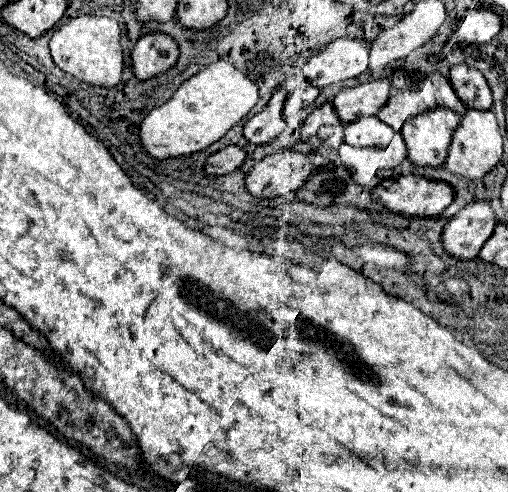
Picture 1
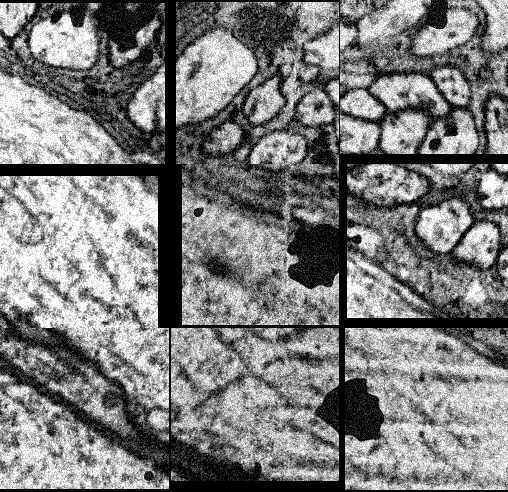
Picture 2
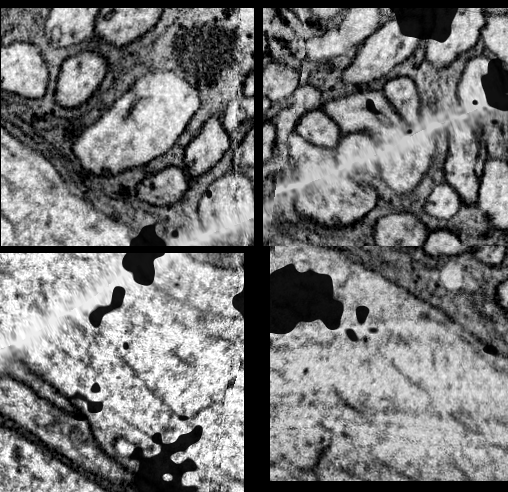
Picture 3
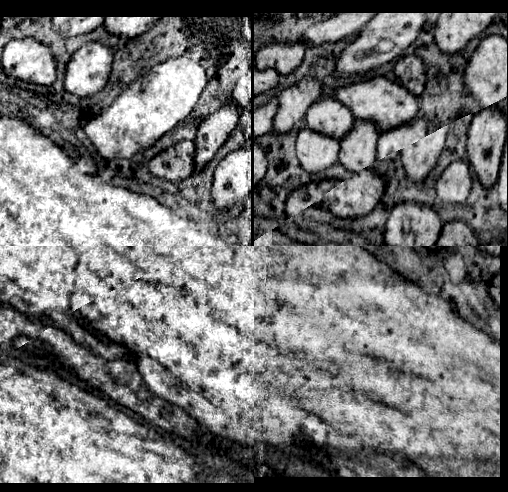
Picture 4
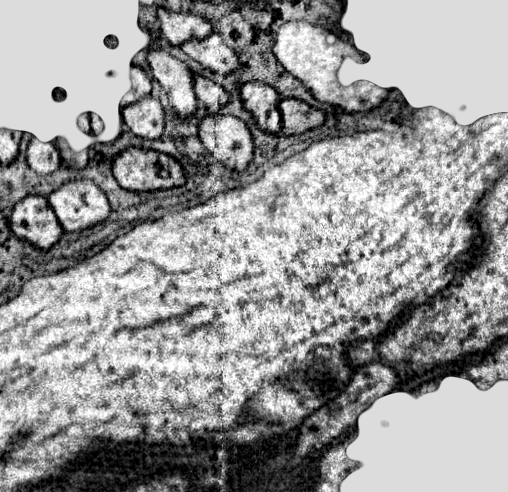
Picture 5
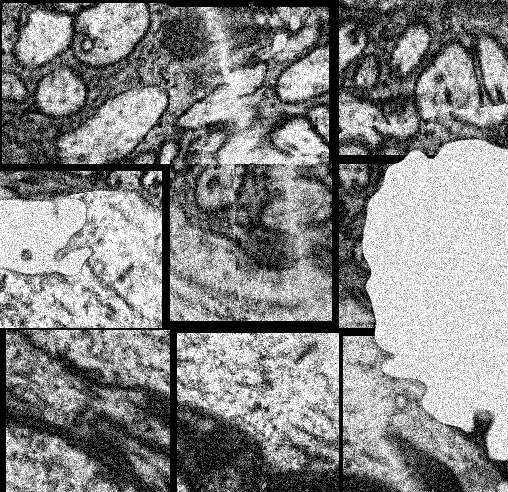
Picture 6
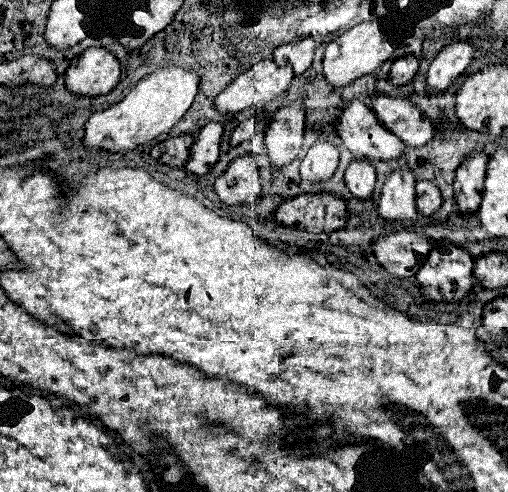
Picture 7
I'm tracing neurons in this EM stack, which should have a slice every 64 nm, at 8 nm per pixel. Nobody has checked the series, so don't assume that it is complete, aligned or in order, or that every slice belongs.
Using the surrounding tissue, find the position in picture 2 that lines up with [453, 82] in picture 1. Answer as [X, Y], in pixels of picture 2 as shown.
[433, 76]

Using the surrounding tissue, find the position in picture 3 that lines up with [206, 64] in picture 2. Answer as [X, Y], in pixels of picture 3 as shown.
[145, 100]

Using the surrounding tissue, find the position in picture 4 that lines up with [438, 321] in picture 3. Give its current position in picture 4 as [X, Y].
[441, 310]

